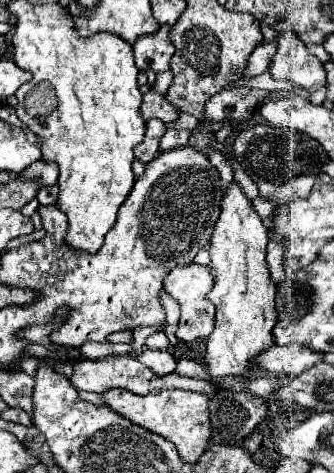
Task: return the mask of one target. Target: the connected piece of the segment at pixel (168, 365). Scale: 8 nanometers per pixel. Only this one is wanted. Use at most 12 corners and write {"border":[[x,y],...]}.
{"border":[[145,350],[139,362],[157,376],[175,372],[173,356],[163,350]]}

